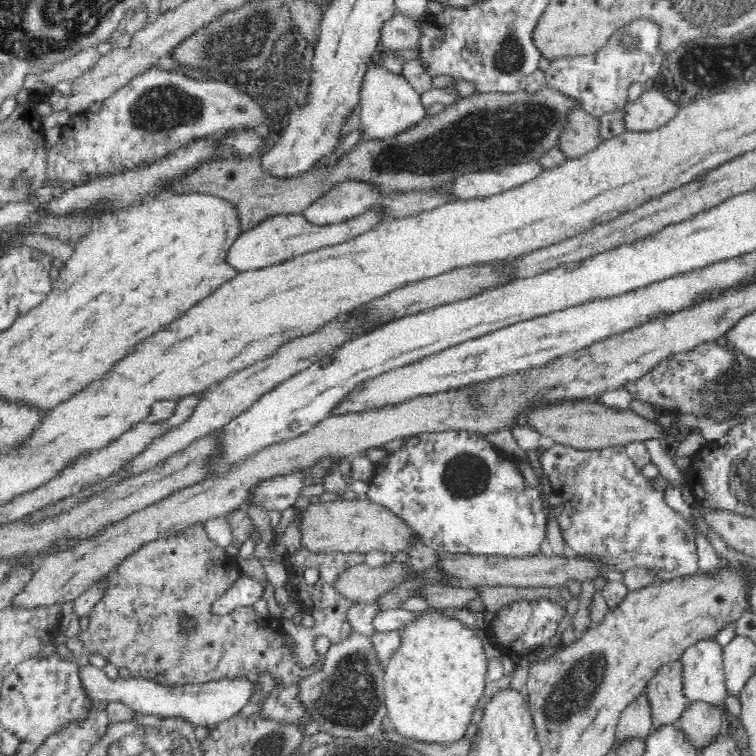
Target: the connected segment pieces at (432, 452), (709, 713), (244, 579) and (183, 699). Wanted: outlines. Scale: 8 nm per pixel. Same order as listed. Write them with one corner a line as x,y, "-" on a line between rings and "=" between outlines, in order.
449,430
438,433
422,433
409,437
401,448
398,448
388,460
388,464
381,466
380,472
375,470
369,480
369,486
365,497
374,504
389,510
396,518
399,518
415,534
419,535
427,546
440,552
452,552
478,555
501,555
502,557
520,558
544,556
544,542
548,538
549,515
542,507
543,494
541,488
528,485
516,465
506,458
506,454
496,449
479,433
466,430
=
689,700
678,720
678,725
688,733
696,748
705,745
724,724
723,709
706,700
=
240,574
225,594
213,604
213,611
228,614
239,607
254,605
263,595
264,588
254,578
=
88,664
78,666
79,688
95,704
122,702
135,712
143,712
156,716
183,716
198,725
210,728
224,722
227,718
235,716
248,702
252,702
258,694
259,687
250,678
239,680
222,679
206,684
186,686
163,685
141,677
110,678
102,668

